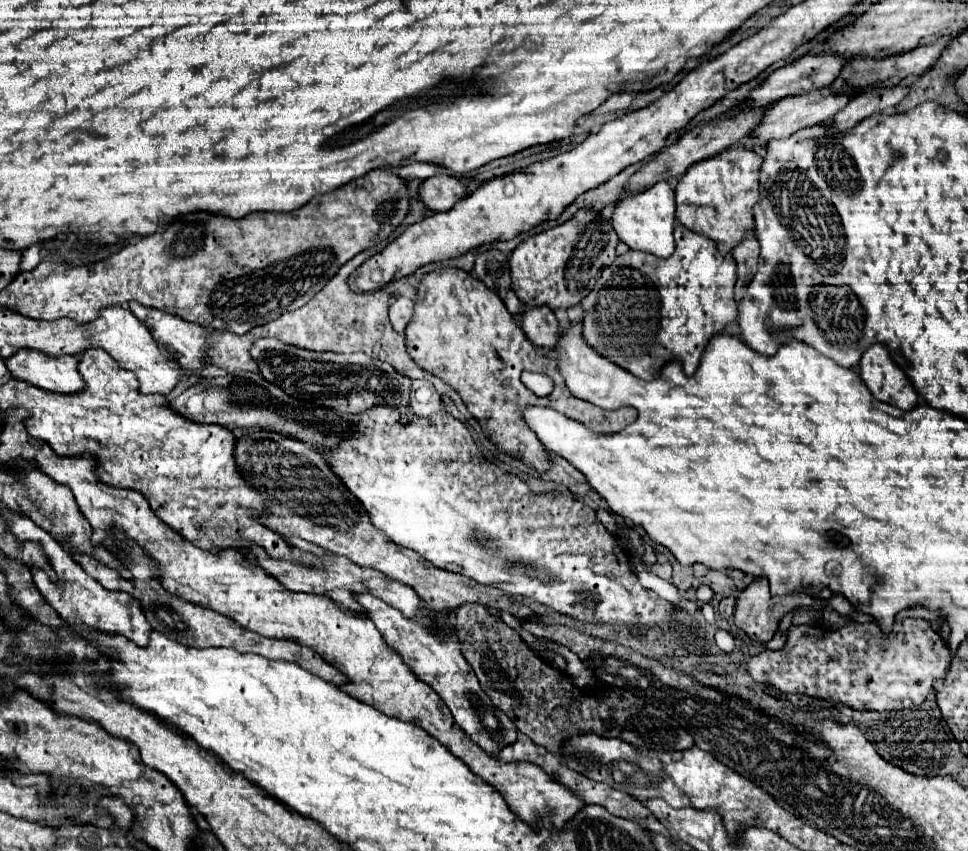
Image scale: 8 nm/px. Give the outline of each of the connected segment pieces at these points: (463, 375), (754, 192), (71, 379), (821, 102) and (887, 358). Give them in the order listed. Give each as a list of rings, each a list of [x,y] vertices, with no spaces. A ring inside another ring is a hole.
[[[447,267],[423,277],[417,289],[415,315],[405,329],[405,337],[411,359],[423,371],[439,377],[459,393],[469,413],[479,421],[483,433],[497,445],[497,449],[511,457],[519,457],[527,467],[539,473],[551,469],[551,465],[543,465],[549,461],[549,455],[527,427],[527,421],[523,421],[523,407],[541,405],[555,409],[603,435],[619,433],[637,417],[635,409],[603,411],[573,397],[559,373],[555,357],[547,357],[531,345],[515,317],[507,311],[503,301],[499,301],[499,295],[487,289],[471,273],[467,275],[463,269]],[[525,369],[549,375],[555,381],[553,393],[549,397],[533,395],[519,379]]]
[[[741,145],[695,163],[685,175],[681,175],[675,189],[677,221],[687,229],[713,239],[721,253],[731,253],[731,249],[747,237],[747,229],[755,229],[753,205],[759,199],[761,165],[763,159]]]
[[[21,349],[7,359],[7,369],[13,377],[23,379],[51,393],[77,393],[85,389],[85,381],[77,369],[79,359],[73,355],[47,357],[45,353]]]
[[[823,87],[823,89],[819,89],[815,93],[809,93],[809,95],[787,97],[783,101],[777,101],[775,105],[771,105],[771,109],[767,109],[767,117],[763,117],[763,125],[759,125],[759,129],[753,129],[751,131],[751,137],[755,137],[755,145],[767,147],[767,143],[773,141],[773,139],[785,139],[785,137],[791,137],[793,133],[797,133],[799,129],[827,123],[851,99],[853,99],[853,95],[847,95],[847,93],[831,93],[829,87]]]
[[[873,345],[867,349],[867,353],[861,357],[859,365],[861,379],[865,381],[867,389],[883,403],[895,405],[903,411],[917,407],[919,395],[915,393],[911,381],[895,365],[889,351],[883,345]]]

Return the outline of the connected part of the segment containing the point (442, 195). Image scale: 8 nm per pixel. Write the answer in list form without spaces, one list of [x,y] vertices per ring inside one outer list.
[[[435,175],[421,183],[417,197],[429,211],[449,211],[461,197],[465,197],[467,185],[461,179],[449,175]]]

